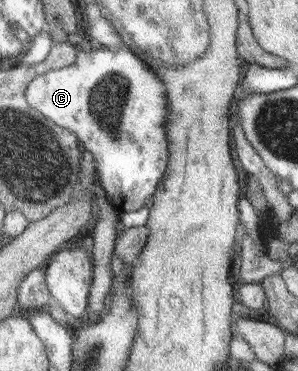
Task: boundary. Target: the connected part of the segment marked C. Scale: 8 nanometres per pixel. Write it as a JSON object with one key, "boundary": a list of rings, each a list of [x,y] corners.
{"boundary":[[[96,45],[77,51],[77,60],[65,68],[46,72],[34,79],[25,92],[29,104],[57,126],[72,132],[86,145],[96,161],[96,172],[104,187],[108,202],[118,212],[136,212],[148,206],[158,183],[167,169],[169,150],[166,140],[166,116],[168,102],[164,96],[166,88],[162,79],[134,51],[126,46],[116,50]]]}

